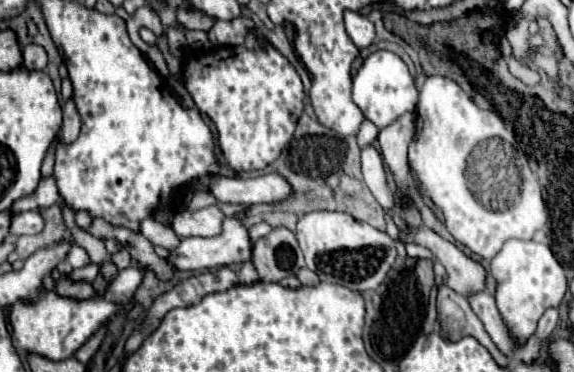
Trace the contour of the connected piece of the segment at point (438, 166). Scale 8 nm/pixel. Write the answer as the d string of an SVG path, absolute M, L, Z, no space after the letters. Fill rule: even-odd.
M427 77L425 85L419 89L417 101L417 129L409 143L409 167L415 171L419 185L431 197L435 207L441 209L445 217L445 227L453 239L475 255L491 261L509 239L531 239L547 223L547 207L541 197L541 187L537 177L525 167L519 169L521 185L519 193L503 211L485 209L475 201L467 187L467 157L471 149L491 137L499 137L515 145L515 135L505 127L503 119L493 109L479 109L471 97L447 77Z

